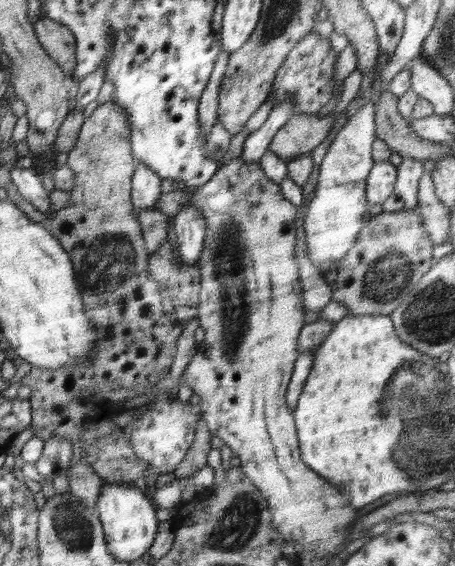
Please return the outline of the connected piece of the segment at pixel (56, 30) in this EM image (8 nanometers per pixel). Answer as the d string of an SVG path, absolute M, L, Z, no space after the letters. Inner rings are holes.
M39 17L33 21L33 29L41 46L45 48L49 57L59 64L69 80L76 64L75 36L61 21L56 22L51 18Z

